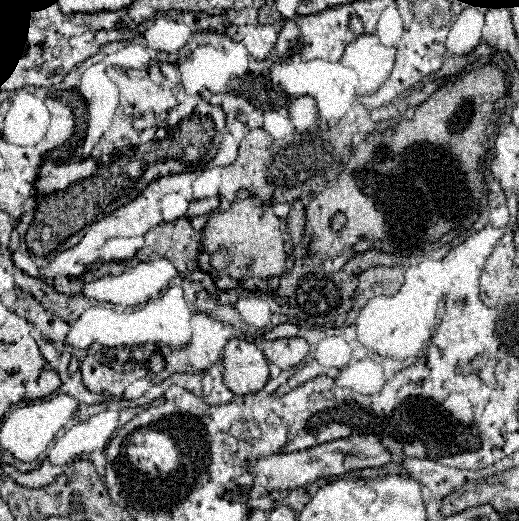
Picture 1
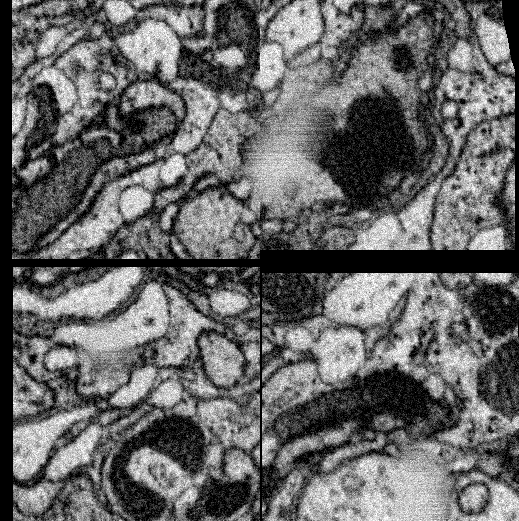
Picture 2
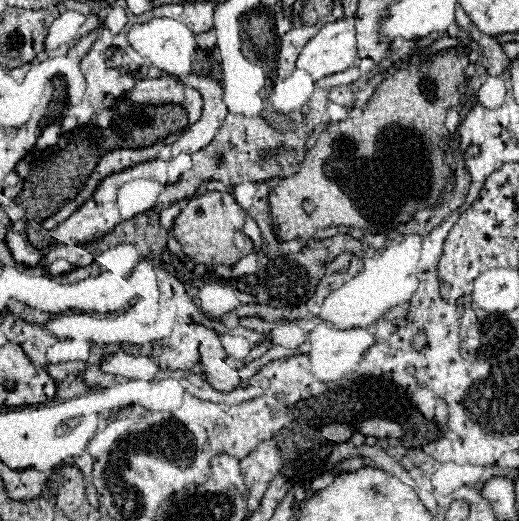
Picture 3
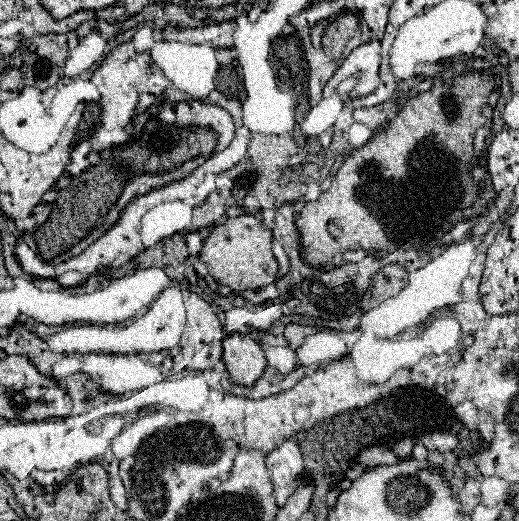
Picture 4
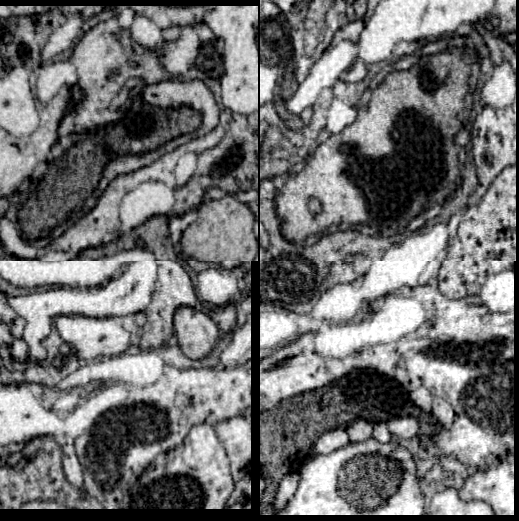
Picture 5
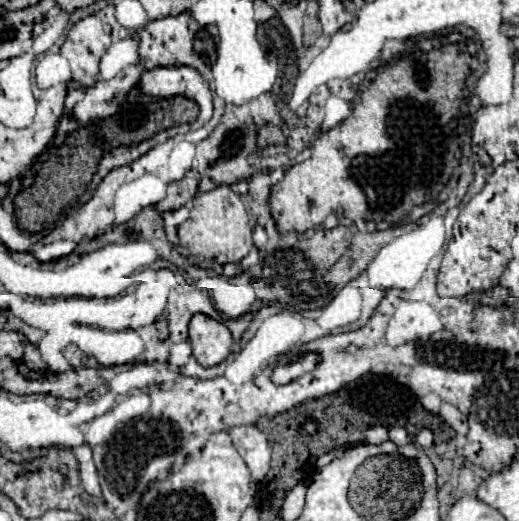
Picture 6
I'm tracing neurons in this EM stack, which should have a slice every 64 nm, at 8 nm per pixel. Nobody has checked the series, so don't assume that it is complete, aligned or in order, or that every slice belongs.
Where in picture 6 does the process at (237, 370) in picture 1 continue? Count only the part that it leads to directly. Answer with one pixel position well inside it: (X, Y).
(212, 343)

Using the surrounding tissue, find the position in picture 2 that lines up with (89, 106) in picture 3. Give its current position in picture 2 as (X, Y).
(78, 113)

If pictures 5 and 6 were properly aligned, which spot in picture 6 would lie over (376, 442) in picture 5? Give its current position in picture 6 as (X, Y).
(390, 449)

